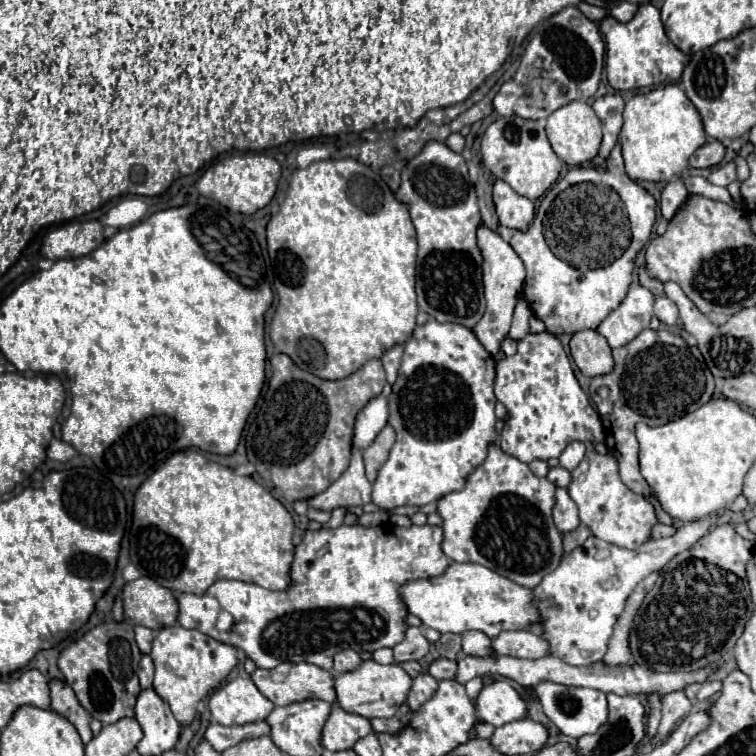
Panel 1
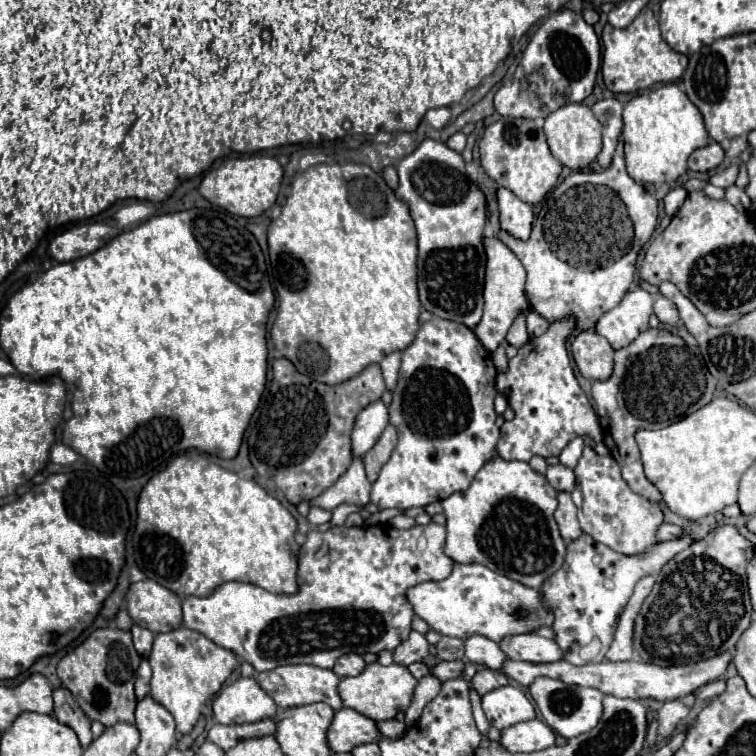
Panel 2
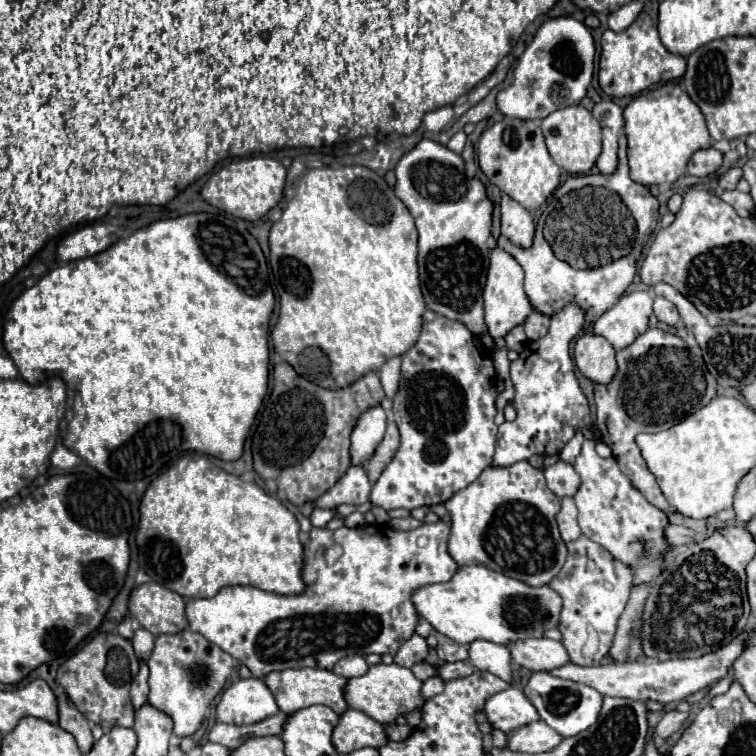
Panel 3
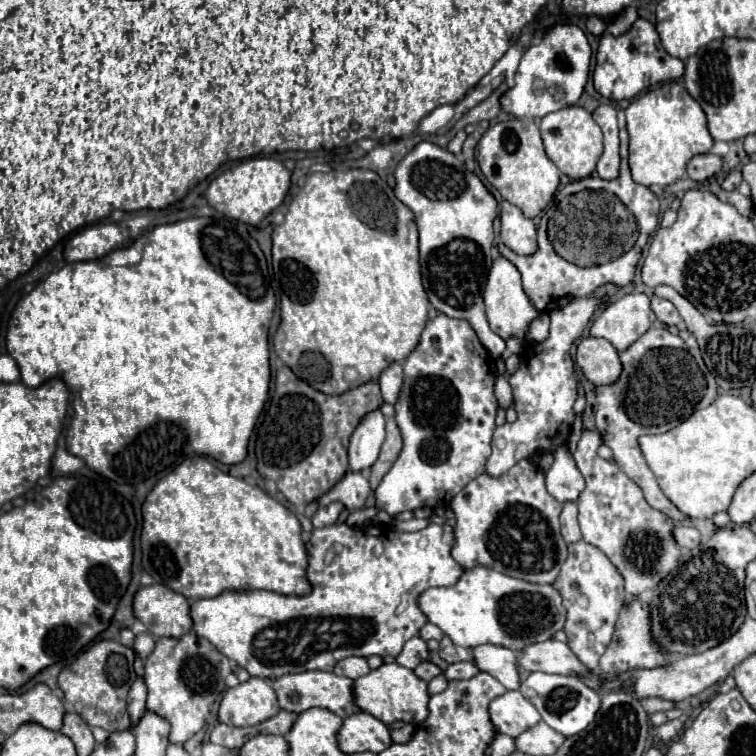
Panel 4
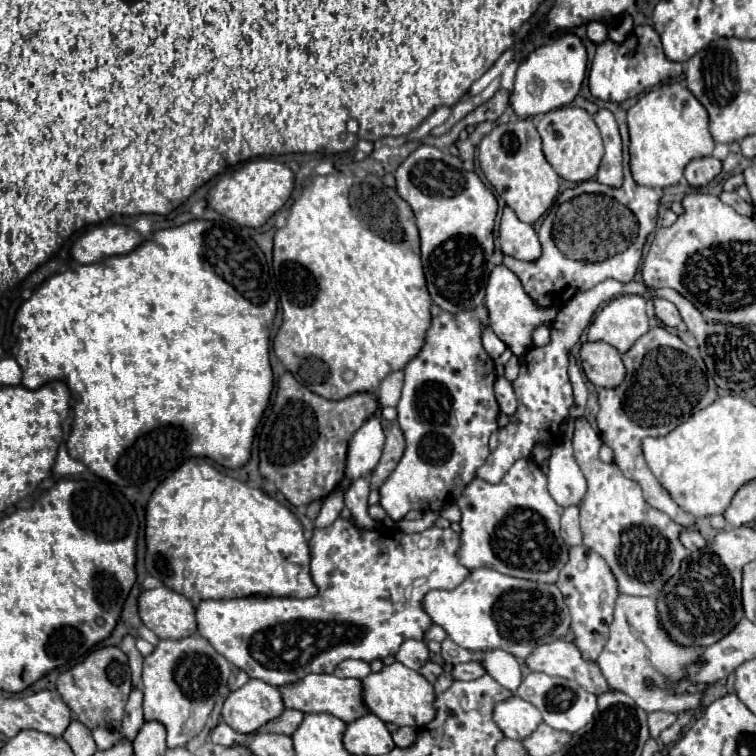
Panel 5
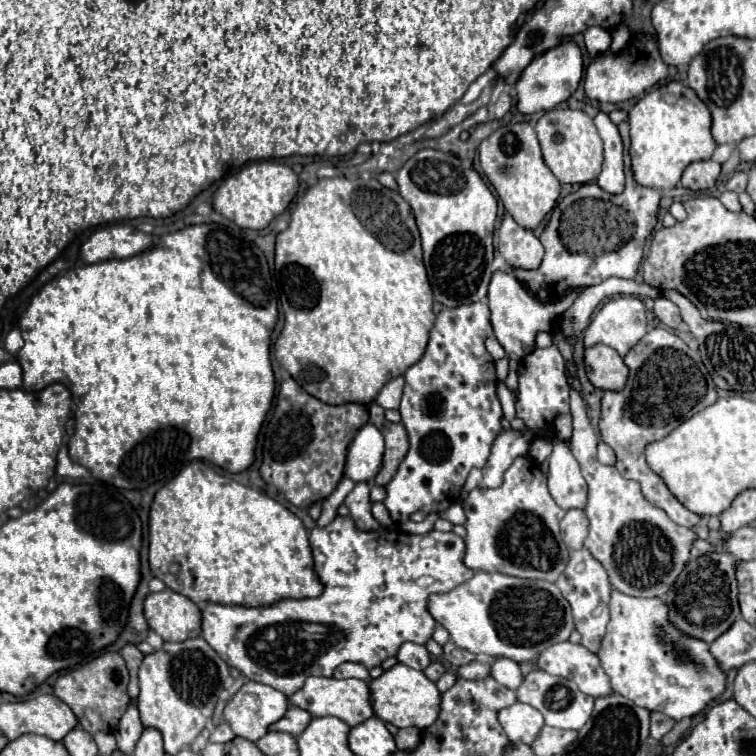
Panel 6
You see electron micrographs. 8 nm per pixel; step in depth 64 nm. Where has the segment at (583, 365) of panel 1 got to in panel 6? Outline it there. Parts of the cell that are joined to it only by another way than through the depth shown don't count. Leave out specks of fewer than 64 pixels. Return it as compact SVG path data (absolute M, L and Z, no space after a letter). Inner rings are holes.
M604 344L584 350L584 366L588 380L602 390L620 390L626 384L628 368L620 354Z

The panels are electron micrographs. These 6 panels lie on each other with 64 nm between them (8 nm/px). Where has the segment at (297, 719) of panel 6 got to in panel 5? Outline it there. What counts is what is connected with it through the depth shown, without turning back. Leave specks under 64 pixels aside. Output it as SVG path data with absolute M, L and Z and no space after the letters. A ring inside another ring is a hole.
M284 710L276 720L268 722L268 730L290 736L296 730L296 724L300 724L302 718L304 718L304 712L300 712L300 710Z

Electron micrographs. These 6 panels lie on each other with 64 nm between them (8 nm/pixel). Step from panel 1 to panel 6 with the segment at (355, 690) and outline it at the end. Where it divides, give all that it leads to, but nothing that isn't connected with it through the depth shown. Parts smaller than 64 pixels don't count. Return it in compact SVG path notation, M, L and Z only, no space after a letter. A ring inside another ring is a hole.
M400 662L394 664L390 670L384 670L382 676L370 680L370 702L372 702L374 714L384 722L394 724L396 728L416 726L424 730L436 720L440 712L440 692L436 684L428 680L424 672L412 670Z

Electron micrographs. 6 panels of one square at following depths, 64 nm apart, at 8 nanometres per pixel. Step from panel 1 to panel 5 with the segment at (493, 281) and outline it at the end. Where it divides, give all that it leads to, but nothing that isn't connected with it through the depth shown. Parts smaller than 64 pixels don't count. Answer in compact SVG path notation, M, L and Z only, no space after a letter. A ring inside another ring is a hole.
M504 264L496 266L490 274L486 288L486 308L488 308L488 326L494 334L504 340L506 346L512 348L516 356L524 356L528 348L532 348L532 332L540 324L550 324L556 316L556 308L540 308L522 288L520 278Z

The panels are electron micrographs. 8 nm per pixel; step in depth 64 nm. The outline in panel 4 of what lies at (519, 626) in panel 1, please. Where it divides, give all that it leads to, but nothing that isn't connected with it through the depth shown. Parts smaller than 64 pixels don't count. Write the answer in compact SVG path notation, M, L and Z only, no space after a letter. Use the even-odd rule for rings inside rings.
M484 566L464 570L460 580L452 586L438 586L438 588L424 590L418 596L418 606L428 618L428 622L436 624L456 646L464 646L464 648L474 648L476 644L498 644L510 650L520 650L528 644L544 642L552 638L554 632L562 630L564 614L566 614L564 606L560 604L560 592L554 586L530 584L526 580L518 580Z

